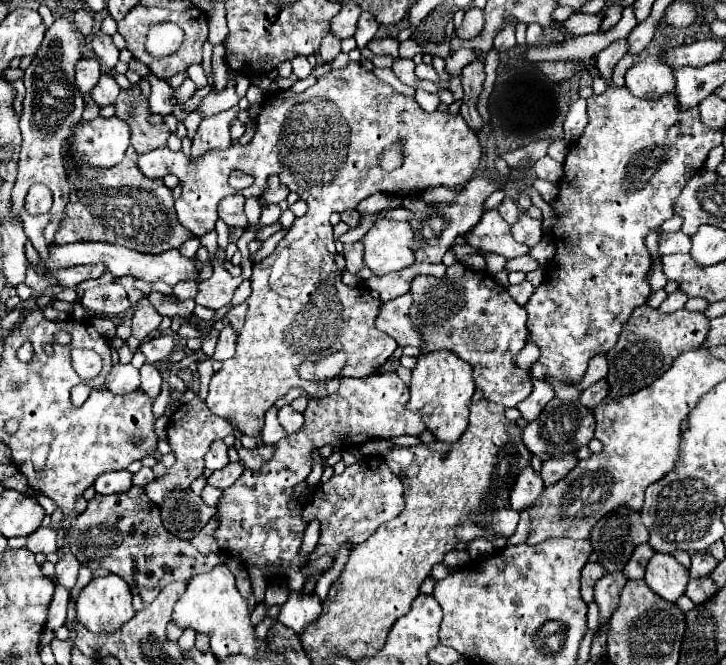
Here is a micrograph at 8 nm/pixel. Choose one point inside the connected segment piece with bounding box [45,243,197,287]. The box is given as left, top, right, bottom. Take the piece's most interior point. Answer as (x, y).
(170, 267)

